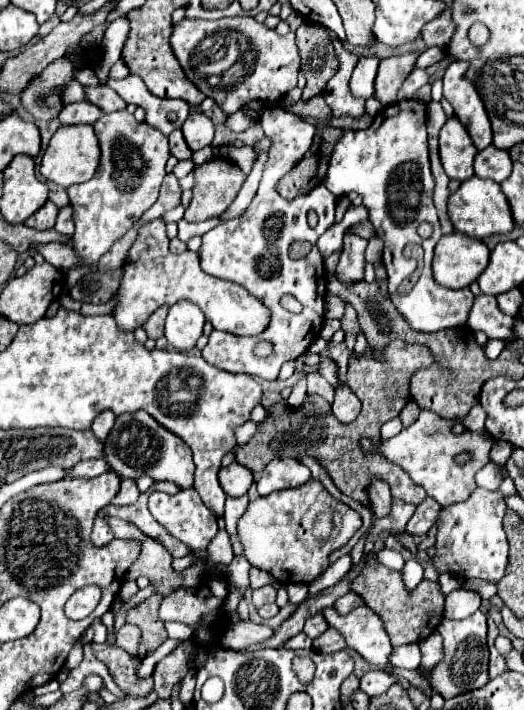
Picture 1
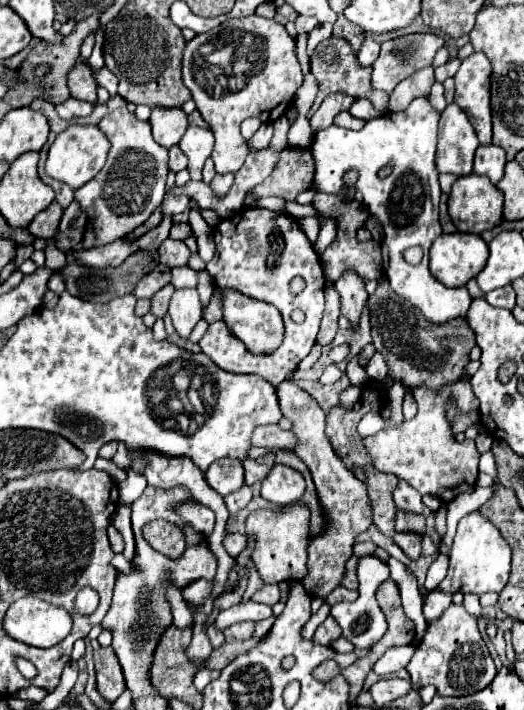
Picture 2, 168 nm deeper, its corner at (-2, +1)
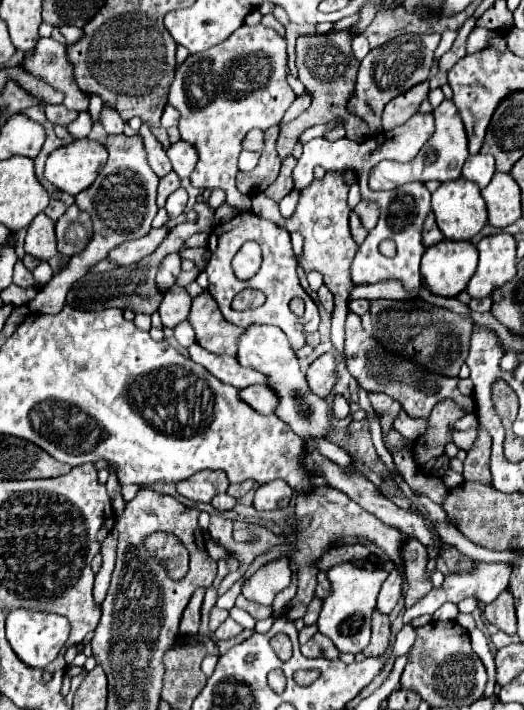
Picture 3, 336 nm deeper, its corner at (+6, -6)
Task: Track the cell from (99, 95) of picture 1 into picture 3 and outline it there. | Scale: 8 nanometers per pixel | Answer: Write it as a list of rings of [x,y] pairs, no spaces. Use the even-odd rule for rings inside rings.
[[[38,39],[34,55],[24,59],[22,67],[40,79],[46,79],[52,87],[64,91],[64,105],[68,109],[86,111],[88,97],[84,97],[74,83],[72,67],[66,59],[66,45],[54,39]]]

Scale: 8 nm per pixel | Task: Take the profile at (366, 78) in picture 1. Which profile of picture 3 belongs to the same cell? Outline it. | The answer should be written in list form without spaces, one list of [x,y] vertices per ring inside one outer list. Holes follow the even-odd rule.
[[[362,33],[352,39],[352,49],[354,49],[354,55],[356,55],[358,59],[364,59],[364,57],[368,55],[370,47],[368,47],[368,41],[366,41],[366,37],[364,37]]]

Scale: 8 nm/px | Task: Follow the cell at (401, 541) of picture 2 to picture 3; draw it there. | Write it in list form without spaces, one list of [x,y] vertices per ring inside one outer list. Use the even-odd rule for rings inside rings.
[[[396,567],[388,575],[388,579],[382,583],[380,595],[378,595],[378,611],[384,615],[390,615],[390,611],[396,607],[402,591],[402,575],[398,575]]]

